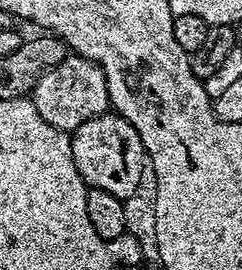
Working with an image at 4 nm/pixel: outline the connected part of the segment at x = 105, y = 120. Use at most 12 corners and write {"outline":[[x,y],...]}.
{"outline":[[105,113],[71,136],[89,187],[122,200],[139,189],[146,156],[130,121]]}

